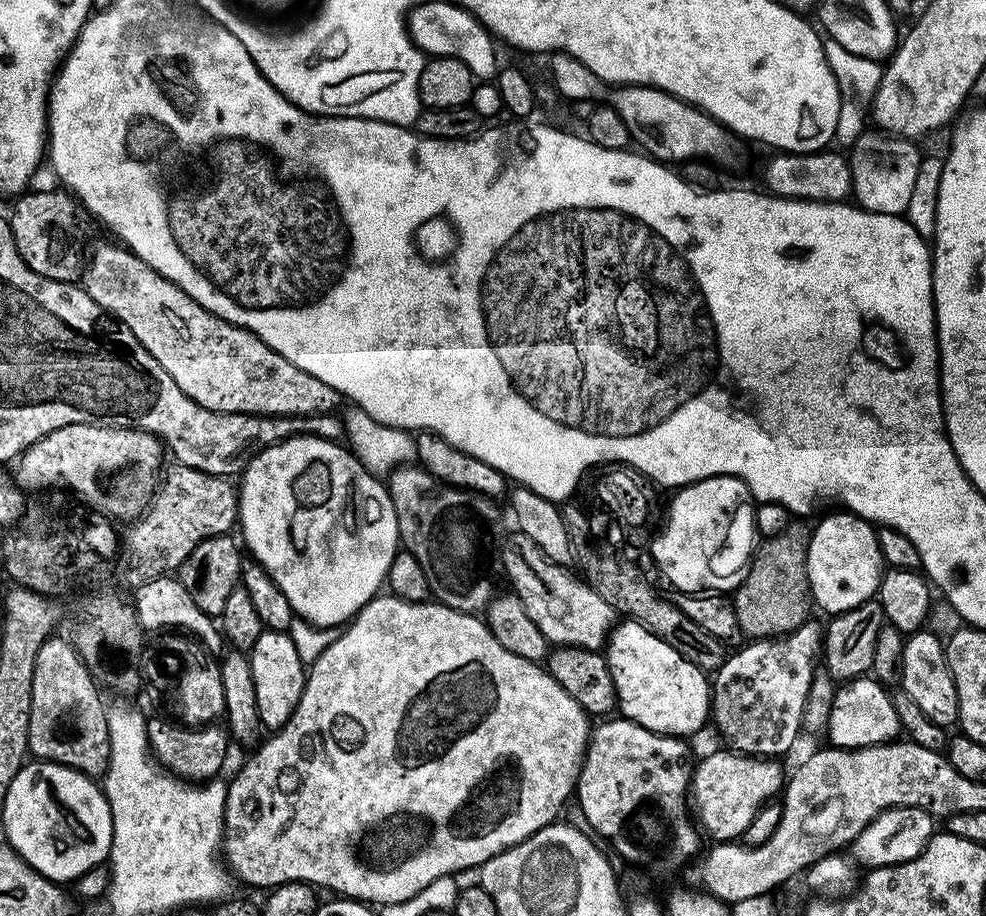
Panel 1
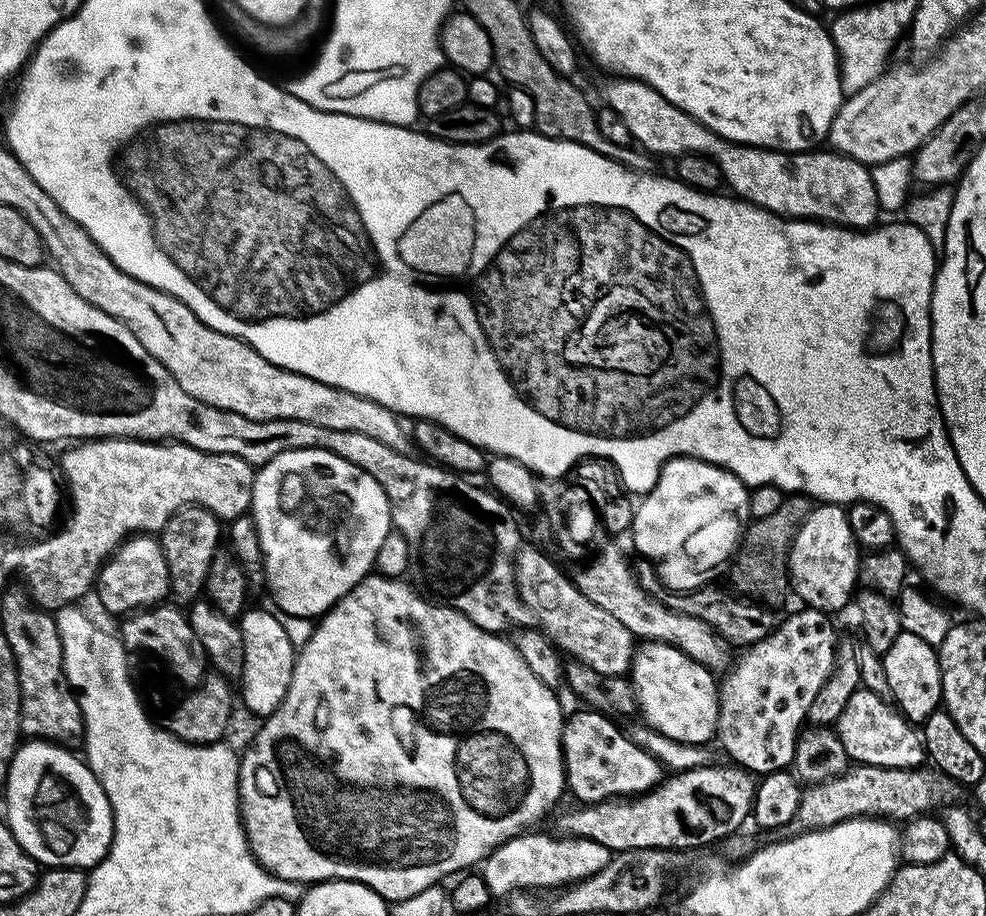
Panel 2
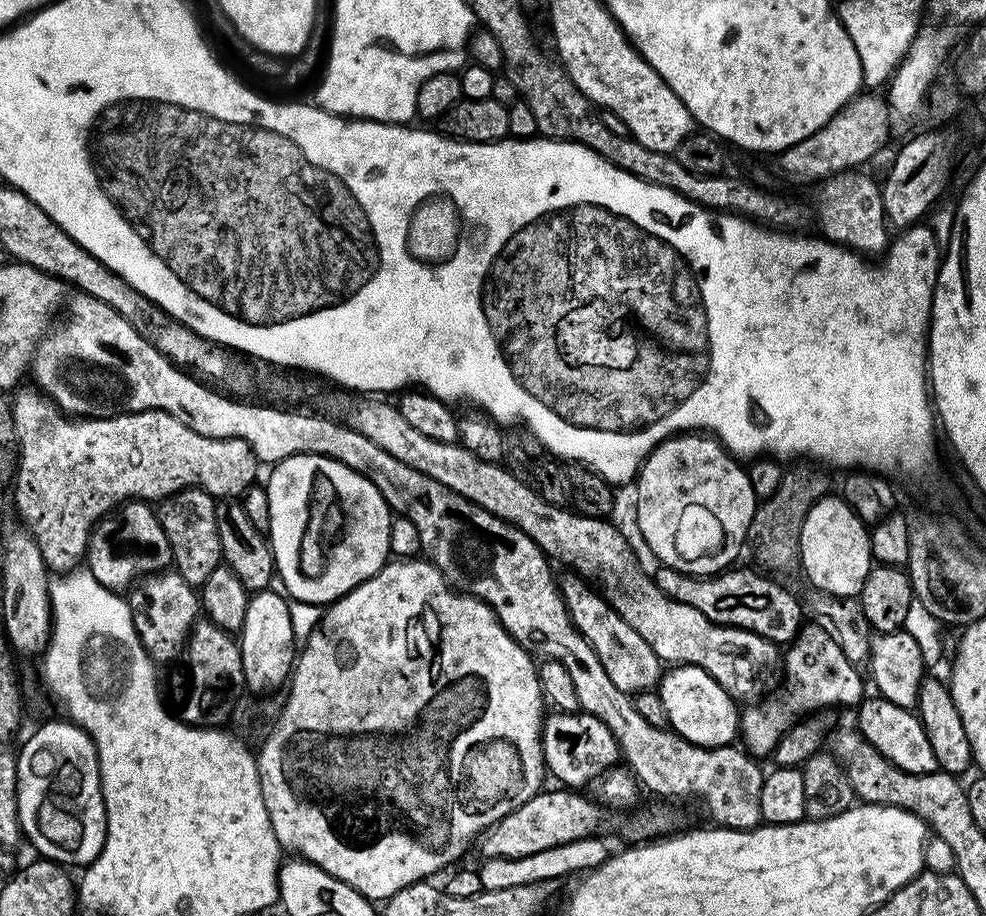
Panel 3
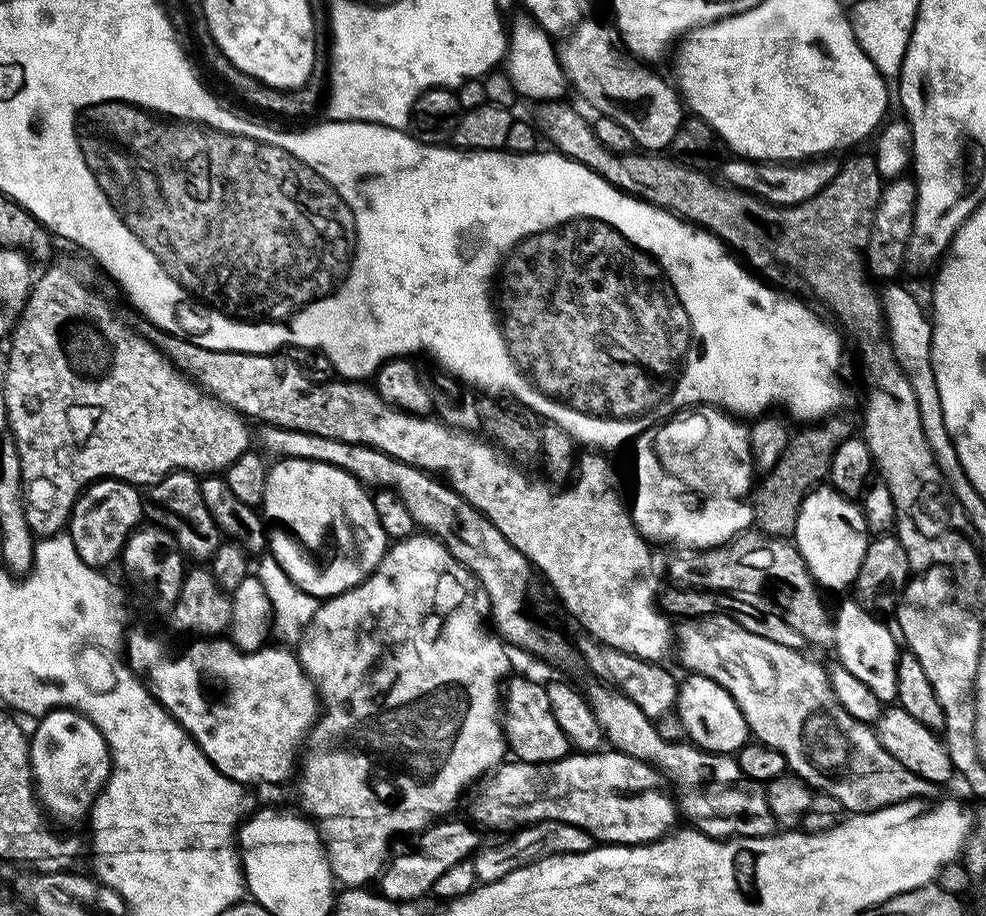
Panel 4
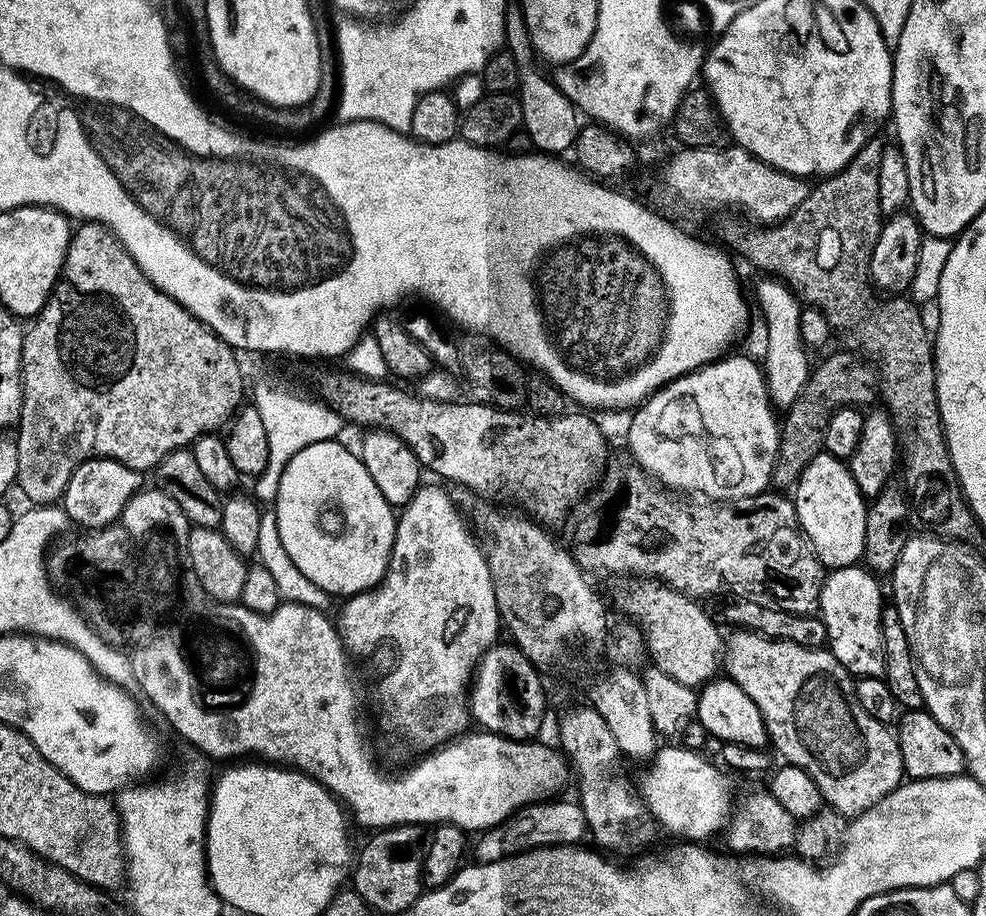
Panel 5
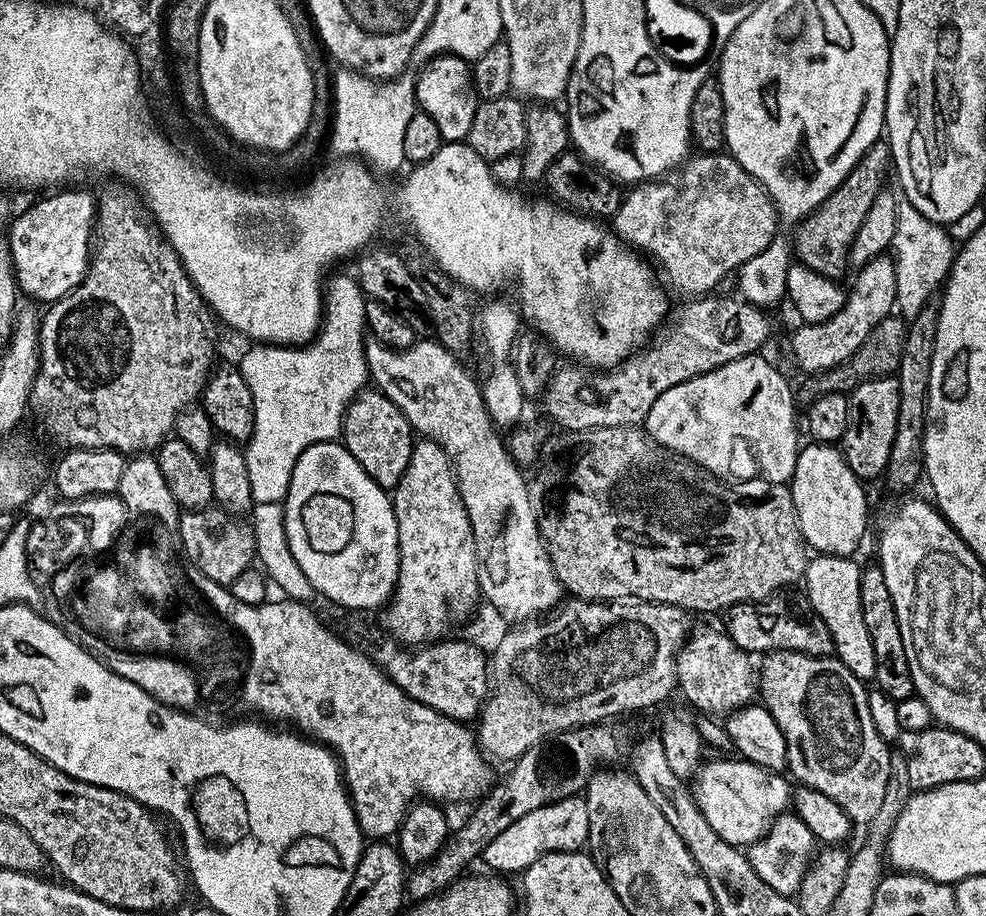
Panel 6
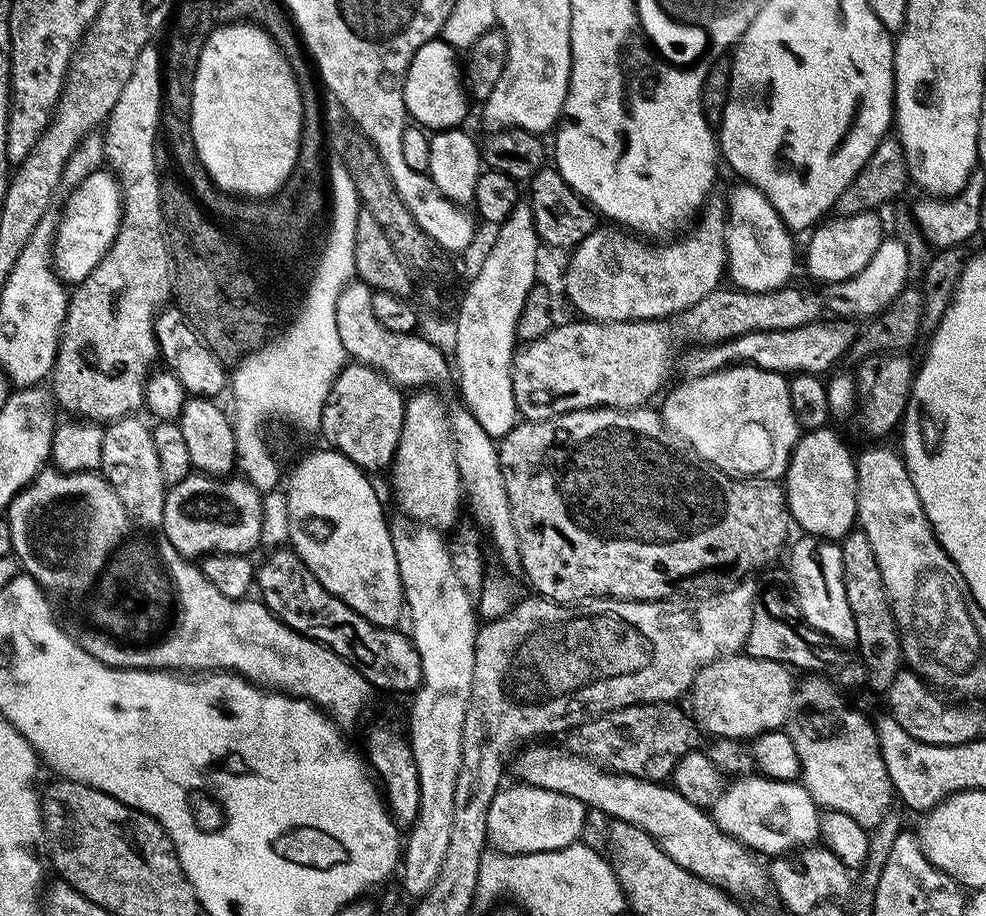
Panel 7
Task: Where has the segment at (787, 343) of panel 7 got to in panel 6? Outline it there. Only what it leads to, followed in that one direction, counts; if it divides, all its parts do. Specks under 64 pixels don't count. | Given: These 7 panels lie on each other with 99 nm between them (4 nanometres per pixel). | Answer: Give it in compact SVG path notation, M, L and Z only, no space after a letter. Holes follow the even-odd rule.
M885 254L875 256L870 262L859 265L856 281L846 292L846 299L833 316L826 316L816 324L801 323L800 329L792 336L792 356L804 374L825 372L839 364L845 364L866 342L870 330L878 326L886 317L893 315L896 308L895 259Z

